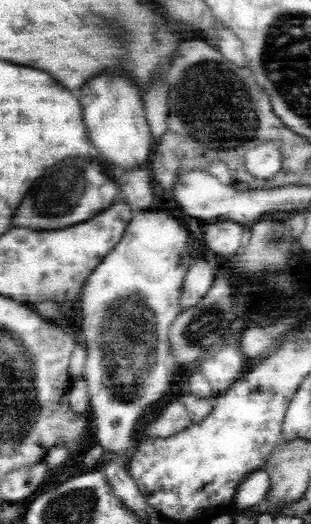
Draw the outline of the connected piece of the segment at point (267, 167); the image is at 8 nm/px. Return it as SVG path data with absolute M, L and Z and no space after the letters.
M273 141L256 145L245 153L247 173L258 179L269 179L281 169L282 155Z

